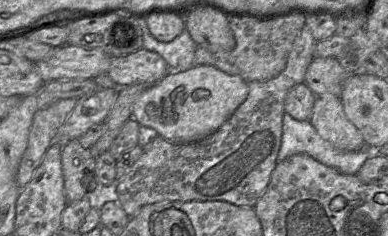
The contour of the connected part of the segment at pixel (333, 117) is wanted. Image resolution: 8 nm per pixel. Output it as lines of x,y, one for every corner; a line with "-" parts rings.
318,95
309,121
318,134
337,149
358,151
365,146
363,136
347,118
337,95

